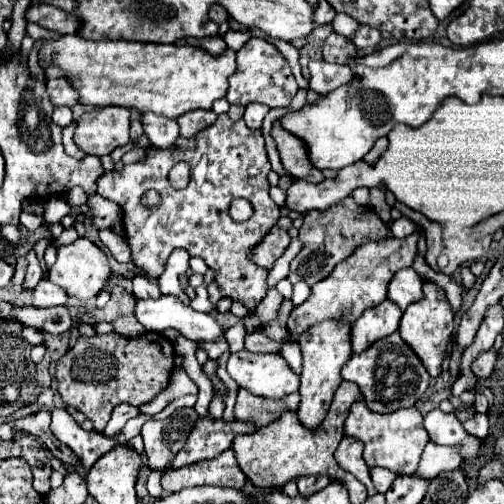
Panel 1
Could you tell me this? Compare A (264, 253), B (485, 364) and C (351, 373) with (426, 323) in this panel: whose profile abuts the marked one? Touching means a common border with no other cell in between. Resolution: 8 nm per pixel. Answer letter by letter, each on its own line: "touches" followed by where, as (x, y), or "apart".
A: apart
B: apart
C: touches (415, 353)

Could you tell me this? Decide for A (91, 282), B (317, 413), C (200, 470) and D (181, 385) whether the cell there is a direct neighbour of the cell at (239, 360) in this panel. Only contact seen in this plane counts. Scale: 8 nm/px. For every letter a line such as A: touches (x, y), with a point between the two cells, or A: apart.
A: apart
B: touches (299, 383)
C: apart
D: apart

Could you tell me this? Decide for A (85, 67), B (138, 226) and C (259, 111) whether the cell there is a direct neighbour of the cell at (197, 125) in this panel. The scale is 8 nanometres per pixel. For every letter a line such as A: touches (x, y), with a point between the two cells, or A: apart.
A: touches (193, 110)
B: touches (201, 131)
C: apart

